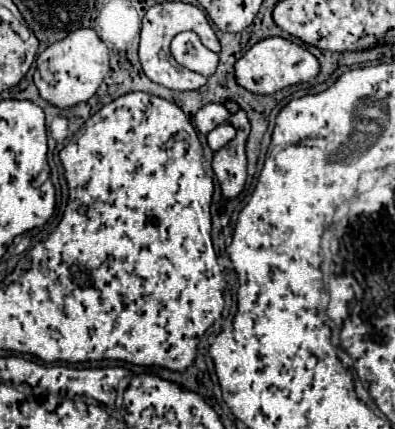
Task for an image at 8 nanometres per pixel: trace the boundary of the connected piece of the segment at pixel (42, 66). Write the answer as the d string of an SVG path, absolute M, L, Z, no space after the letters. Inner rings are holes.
M75 30L61 42L55 42L37 56L37 70L33 74L33 82L43 100L57 108L71 108L79 102L95 96L99 84L109 72L109 50L105 42L97 36L95 30Z

